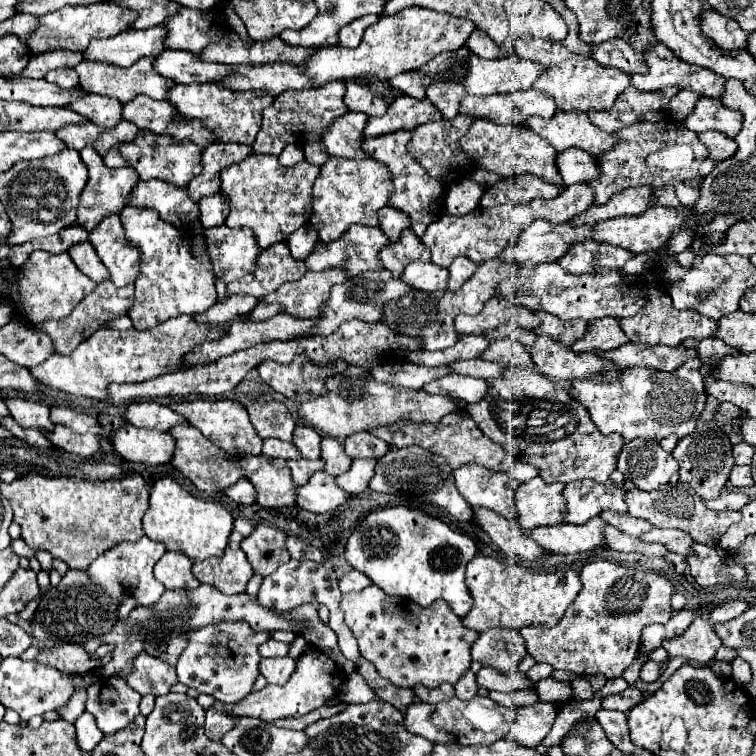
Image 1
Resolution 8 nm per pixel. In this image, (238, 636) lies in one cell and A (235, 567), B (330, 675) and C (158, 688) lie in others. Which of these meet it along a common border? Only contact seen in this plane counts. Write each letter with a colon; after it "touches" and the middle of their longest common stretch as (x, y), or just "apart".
A: apart
B: touches (243, 698)
C: touches (176, 673)

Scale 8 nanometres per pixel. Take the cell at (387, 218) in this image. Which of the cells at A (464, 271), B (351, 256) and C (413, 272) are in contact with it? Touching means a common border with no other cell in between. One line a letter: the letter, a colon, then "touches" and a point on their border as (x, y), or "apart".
A: apart
B: touches (384, 234)
C: apart

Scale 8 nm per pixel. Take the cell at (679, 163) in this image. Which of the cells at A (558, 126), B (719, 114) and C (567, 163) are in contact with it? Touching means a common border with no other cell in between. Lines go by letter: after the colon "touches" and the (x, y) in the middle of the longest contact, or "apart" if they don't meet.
A: touches (609, 148)
B: touches (690, 129)
C: touches (600, 171)

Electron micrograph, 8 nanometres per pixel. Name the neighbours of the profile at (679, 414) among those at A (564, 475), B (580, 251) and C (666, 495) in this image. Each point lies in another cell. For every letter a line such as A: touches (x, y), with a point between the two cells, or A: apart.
A: touches (590, 417)
B: apart
C: apart

